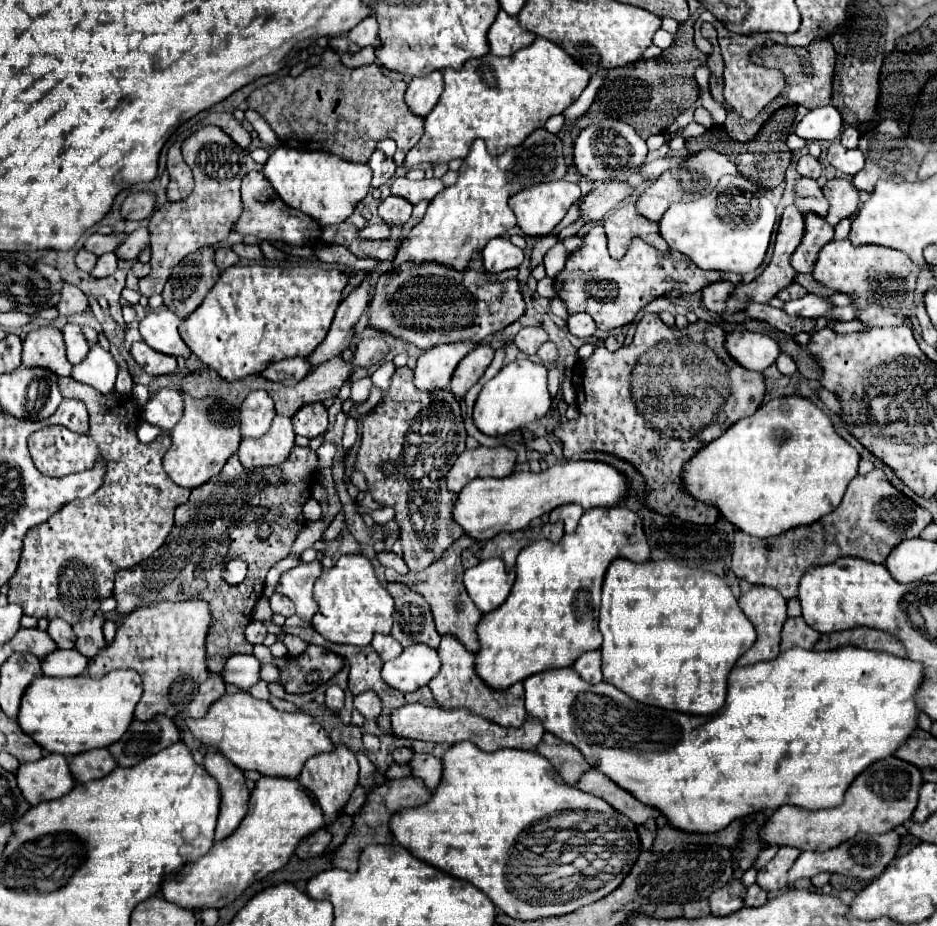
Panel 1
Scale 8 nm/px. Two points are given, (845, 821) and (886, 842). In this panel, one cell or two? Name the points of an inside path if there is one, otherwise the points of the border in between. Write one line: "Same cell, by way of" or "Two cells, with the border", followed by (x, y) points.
Two cells, with the border (802, 852), (826, 851), (827, 849), (838, 847), (841, 843), (852, 839), (860, 832), (881, 834), (893, 830)

